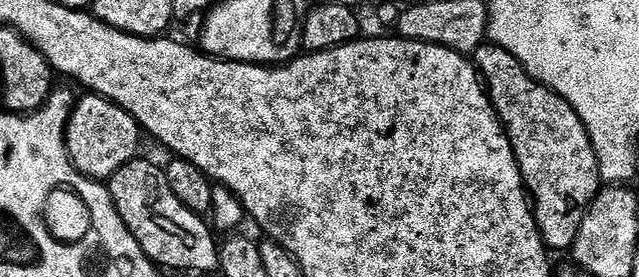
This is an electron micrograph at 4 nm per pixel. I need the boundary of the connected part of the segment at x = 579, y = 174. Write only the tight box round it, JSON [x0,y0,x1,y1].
[472,43,604,250]

